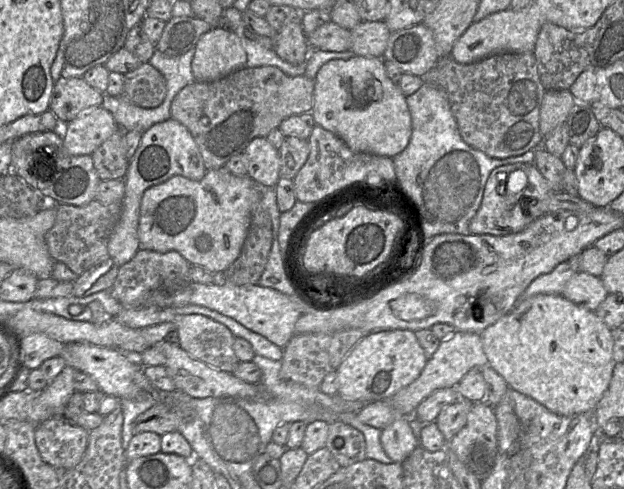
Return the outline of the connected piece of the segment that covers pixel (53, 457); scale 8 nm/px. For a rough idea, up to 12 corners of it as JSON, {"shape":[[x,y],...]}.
{"shape":[[63,416],[36,425],[42,460],[71,469],[81,461],[89,432]]}

